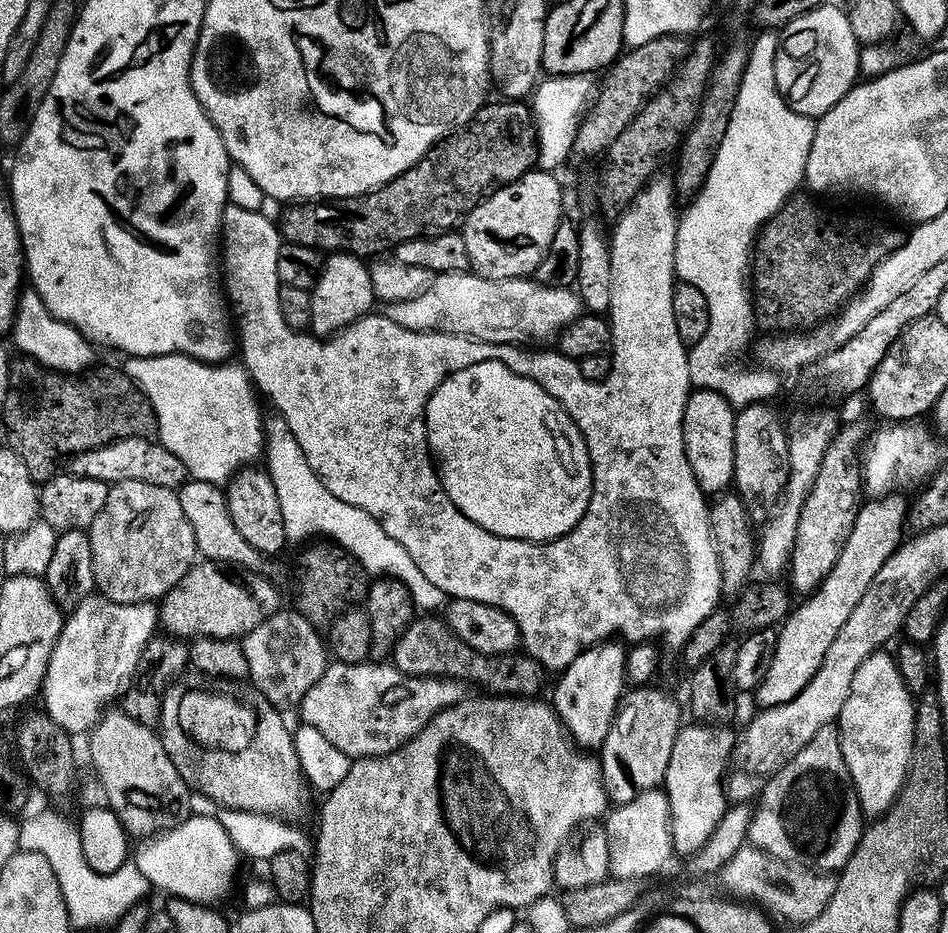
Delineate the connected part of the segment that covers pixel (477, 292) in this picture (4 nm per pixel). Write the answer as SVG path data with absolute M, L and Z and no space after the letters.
M471 270L461 272L441 272L433 275L432 284L424 293L418 294L417 297L409 300L389 303L386 308L386 315L394 322L398 322L398 326L406 326L406 330L418 330L419 332L449 332L450 334L458 334L459 336L473 336L476 340L485 340L491 344L516 344L517 342L528 342L524 340L544 340L547 336L555 337L560 334L568 325L574 323L578 316L581 315L582 305L580 297L571 287L552 288L548 284L538 284L532 278L502 278L501 280L491 280L490 278L482 278L477 276Z

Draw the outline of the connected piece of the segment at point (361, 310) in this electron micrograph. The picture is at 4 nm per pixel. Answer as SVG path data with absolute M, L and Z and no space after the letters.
M335 252L325 257L322 271L310 291L312 316L309 329L321 338L327 338L367 315L376 302L369 265L348 252Z

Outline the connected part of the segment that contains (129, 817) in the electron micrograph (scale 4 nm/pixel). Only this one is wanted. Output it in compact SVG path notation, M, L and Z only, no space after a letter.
M122 710L112 711L101 715L87 737L96 776L104 787L107 807L121 820L128 836L155 838L162 832L177 828L192 815L192 792L178 770L174 770L174 762L170 762L170 754L166 754L157 729L138 722Z

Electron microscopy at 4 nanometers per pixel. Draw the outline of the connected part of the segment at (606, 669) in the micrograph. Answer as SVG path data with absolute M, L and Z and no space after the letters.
M620 642L593 644L585 652L578 654L578 658L574 658L574 662L570 662L570 666L566 666L559 673L560 681L550 697L550 703L556 709L556 717L564 723L569 737L584 750L601 747L607 731L610 730L612 719L615 718L621 696L626 692L626 648L623 643L612 643Z

